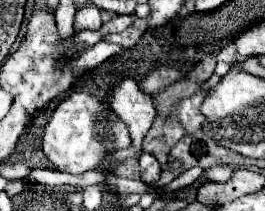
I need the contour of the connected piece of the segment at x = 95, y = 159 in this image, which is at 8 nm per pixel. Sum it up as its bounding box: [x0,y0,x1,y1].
[42,93,132,173]

